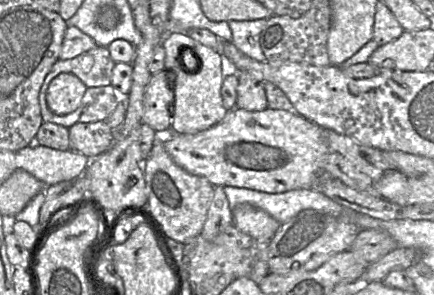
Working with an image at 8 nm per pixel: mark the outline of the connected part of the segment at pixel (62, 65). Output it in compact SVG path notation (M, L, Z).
M107 47L95 48L67 60L58 60L45 77L43 83L50 83L60 73L76 75L86 86L99 87L111 84L115 65Z

